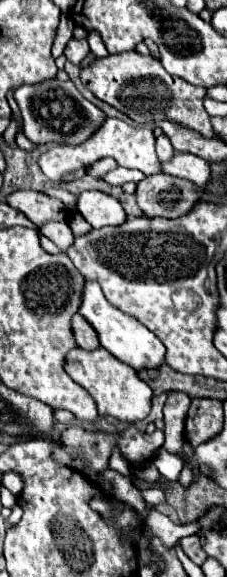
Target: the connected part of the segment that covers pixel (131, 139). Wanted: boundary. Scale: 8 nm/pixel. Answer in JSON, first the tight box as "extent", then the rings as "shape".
{"extent":[39,117,159,183],"shape":[[[109,117],[85,143],[81,143],[81,145],[65,145],[65,143],[53,145],[49,151],[45,151],[39,157],[39,167],[53,183],[61,183],[63,175],[77,171],[77,169],[87,169],[97,159],[103,159],[103,157],[113,157],[121,167],[139,169],[145,175],[153,175],[159,171],[153,129],[151,127],[129,127],[129,133],[125,133],[125,123],[119,119],[109,119]]]}

